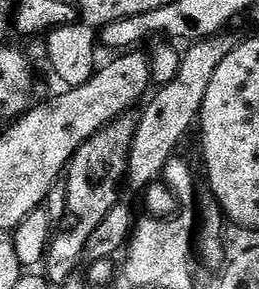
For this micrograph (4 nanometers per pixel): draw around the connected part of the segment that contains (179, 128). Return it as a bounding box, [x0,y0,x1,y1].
[127,33,235,193]

